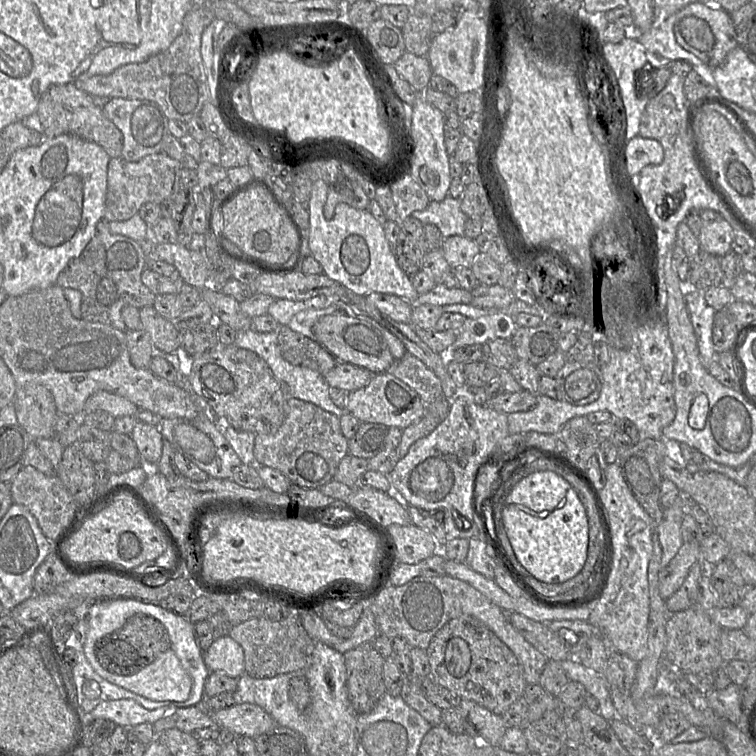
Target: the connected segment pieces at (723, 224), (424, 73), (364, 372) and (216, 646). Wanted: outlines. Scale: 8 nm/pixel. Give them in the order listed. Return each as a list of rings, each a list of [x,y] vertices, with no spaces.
[[[724,218],[704,225],[698,237],[700,250],[717,257],[722,257],[731,250],[735,231]]]
[[[406,51],[393,66],[416,92],[424,92],[429,86],[433,72],[426,56],[416,56]]]
[[[337,362],[334,368],[322,375],[331,388],[351,392],[368,385],[375,373],[354,364]]]
[[[229,635],[214,639],[209,648],[203,651],[203,659],[210,672],[224,673],[236,679],[245,673],[243,648]]]

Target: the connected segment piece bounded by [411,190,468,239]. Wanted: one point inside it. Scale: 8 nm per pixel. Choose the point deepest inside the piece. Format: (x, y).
(447, 215)

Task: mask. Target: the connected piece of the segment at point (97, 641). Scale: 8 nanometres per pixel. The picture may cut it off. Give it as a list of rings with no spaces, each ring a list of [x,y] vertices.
[[[112,598],[90,603],[84,643],[86,658],[102,678],[144,698],[152,701],[186,701],[192,692],[192,678],[171,649],[171,640],[163,623],[151,615],[134,613],[134,609],[146,608],[146,603],[142,602],[136,598]]]

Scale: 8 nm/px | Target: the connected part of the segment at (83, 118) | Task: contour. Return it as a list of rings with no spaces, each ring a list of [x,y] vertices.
[[[75,84],[51,86],[41,95],[35,113],[44,128],[43,134],[46,138],[53,138],[63,134],[76,135],[98,144],[111,158],[121,157],[122,133],[105,115],[103,107],[95,105],[93,97]]]

